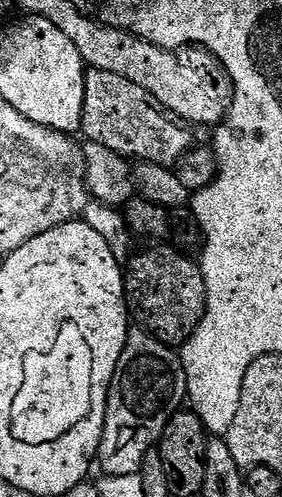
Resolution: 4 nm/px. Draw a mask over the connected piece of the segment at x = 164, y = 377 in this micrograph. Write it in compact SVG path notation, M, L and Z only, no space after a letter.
M133 327L108 387L108 405L98 453L101 473L105 477L139 473L148 451L159 445L166 422L185 407L187 395L188 383L179 355L151 332Z

